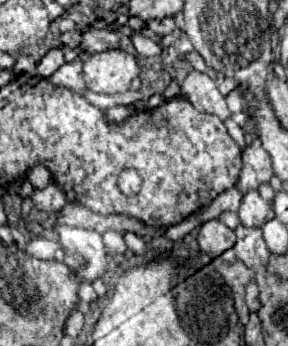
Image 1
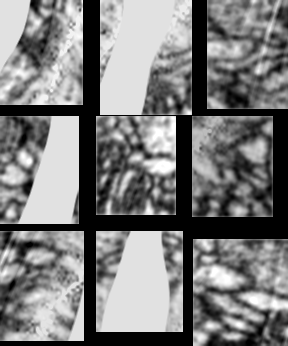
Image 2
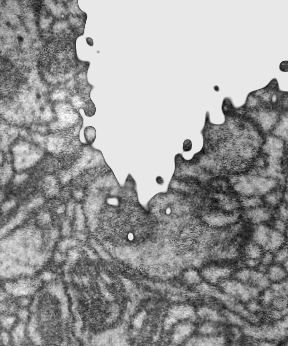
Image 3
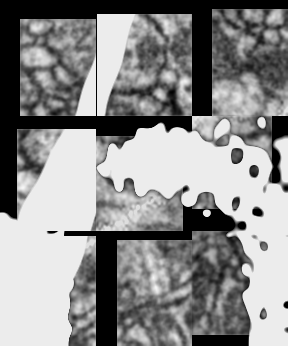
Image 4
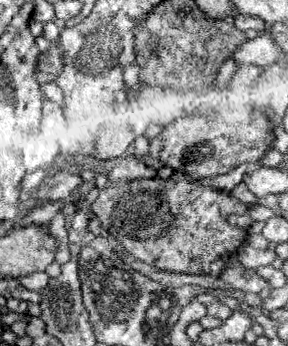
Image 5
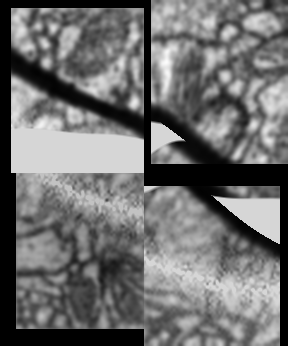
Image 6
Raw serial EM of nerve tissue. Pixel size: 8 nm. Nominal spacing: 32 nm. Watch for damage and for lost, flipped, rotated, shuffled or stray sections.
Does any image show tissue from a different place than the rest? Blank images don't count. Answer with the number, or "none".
1

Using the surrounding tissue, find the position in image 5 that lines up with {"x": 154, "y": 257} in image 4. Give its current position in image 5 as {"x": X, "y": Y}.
{"x": 175, "y": 234}

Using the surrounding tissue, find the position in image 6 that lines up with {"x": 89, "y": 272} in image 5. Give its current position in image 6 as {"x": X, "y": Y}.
{"x": 109, "y": 273}

